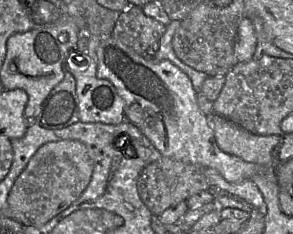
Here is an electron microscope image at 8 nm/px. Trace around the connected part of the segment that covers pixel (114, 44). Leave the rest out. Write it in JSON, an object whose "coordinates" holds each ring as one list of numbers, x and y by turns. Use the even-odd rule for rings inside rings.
{"coordinates":[[110,34,101,36,96,58,96,77,113,84,124,102,125,120,136,126,161,156,196,164,204,169,214,168,230,183,252,179,257,173,269,173,276,180,275,162,269,167,260,167,218,148,209,117,198,107,191,80,173,63,144,57]]}

